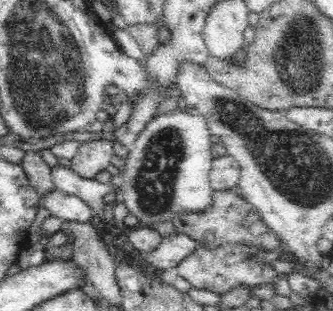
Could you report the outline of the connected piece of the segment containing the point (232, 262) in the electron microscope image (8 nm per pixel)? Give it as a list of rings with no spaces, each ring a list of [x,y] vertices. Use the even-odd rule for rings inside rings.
[[[224,245],[214,250],[204,250],[201,246],[190,253],[177,265],[178,275],[186,279],[194,289],[206,289],[206,291],[224,294],[238,285],[246,285],[249,288],[268,280],[278,279],[278,273],[268,264],[253,264],[244,260],[247,253],[262,252],[258,248],[238,245]]]

